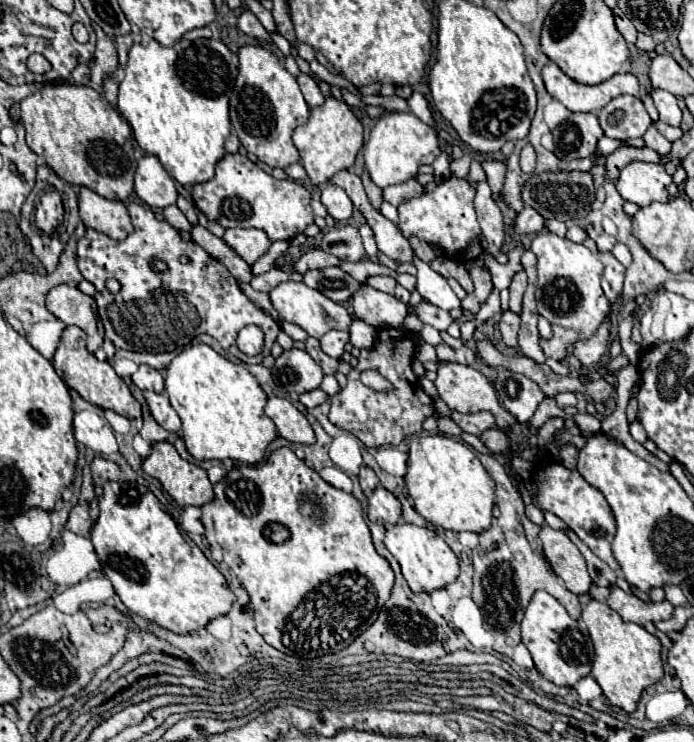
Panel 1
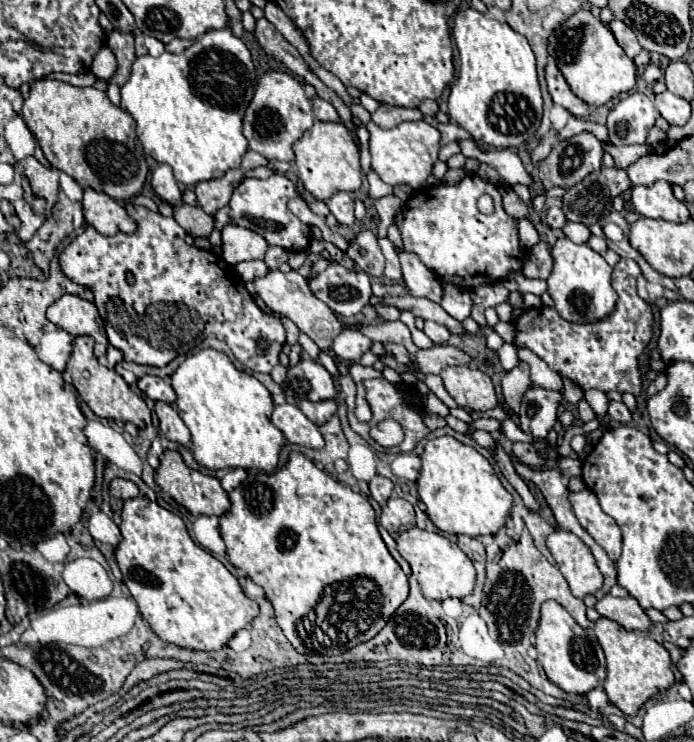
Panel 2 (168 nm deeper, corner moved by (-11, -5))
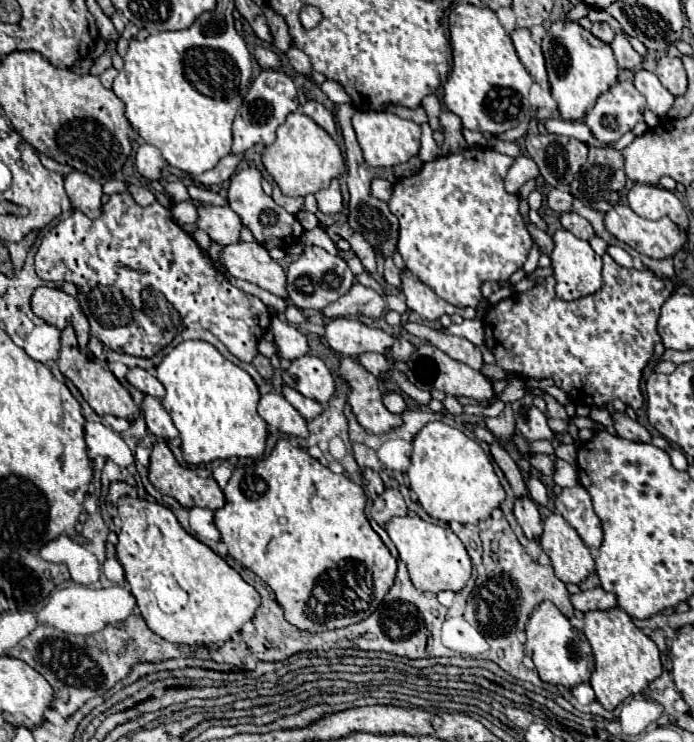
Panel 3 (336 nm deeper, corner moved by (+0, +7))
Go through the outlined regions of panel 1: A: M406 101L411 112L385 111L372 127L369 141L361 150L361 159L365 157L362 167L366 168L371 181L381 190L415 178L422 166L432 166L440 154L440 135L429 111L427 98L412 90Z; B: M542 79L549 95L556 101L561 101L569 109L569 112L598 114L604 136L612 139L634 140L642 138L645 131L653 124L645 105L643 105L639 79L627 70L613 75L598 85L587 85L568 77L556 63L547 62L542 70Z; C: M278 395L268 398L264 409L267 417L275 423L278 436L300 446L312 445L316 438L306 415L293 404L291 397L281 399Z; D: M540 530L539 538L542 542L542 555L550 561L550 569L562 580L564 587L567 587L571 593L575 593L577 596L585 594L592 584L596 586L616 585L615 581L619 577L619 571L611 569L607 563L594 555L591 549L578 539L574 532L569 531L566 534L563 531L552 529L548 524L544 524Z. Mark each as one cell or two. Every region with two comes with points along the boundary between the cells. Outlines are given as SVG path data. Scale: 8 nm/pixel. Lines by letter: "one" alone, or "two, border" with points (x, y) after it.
A: two, border (411, 112), (423, 120), (434, 127)
B: two, border (640, 96), (627, 93), (619, 94), (598, 114)
C: one
D: two, border (568, 534), (568, 537), (584, 559), (592, 583)

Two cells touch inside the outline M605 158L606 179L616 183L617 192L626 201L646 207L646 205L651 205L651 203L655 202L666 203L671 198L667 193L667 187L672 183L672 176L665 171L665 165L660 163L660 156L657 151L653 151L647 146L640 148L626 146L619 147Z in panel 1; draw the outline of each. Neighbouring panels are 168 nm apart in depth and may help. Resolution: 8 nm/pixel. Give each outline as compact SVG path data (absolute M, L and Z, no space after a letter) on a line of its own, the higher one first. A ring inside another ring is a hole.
M637 146L619 147L619 149L613 151L613 153L610 153L605 158L606 179L609 179L612 183L616 183L621 169L628 163L631 163L631 161L660 162L659 153L649 149L647 146L640 148L637 148Z
M631 161L621 169L616 188L626 201L646 207L655 202L666 203L671 198L667 193L671 177L660 162Z

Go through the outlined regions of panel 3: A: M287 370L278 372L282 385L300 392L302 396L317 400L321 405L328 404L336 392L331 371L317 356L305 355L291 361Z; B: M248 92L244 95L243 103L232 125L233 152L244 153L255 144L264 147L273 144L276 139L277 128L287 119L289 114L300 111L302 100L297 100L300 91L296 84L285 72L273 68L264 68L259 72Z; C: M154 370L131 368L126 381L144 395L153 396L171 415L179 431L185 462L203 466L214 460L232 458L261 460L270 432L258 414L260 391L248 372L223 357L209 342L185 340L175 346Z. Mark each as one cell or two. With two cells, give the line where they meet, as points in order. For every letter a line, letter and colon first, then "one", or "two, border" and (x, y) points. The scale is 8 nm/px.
A: one
B: one
C: two, border (154, 371), (155, 376), (165, 391), (161, 400)

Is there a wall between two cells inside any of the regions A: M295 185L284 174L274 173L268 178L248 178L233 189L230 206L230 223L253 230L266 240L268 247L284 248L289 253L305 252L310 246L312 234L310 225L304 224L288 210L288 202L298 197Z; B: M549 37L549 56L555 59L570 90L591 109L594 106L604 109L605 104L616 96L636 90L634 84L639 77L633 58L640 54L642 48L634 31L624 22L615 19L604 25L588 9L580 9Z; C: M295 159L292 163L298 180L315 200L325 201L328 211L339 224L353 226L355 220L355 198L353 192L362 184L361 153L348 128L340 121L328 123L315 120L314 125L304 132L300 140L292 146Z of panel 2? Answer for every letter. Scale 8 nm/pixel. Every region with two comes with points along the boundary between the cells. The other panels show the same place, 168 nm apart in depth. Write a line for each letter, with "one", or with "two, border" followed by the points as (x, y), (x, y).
A: one
B: two, border (607, 24), (615, 42), (632, 59)
C: two, border (352, 194), (345, 190), (337, 191), (324, 200)

